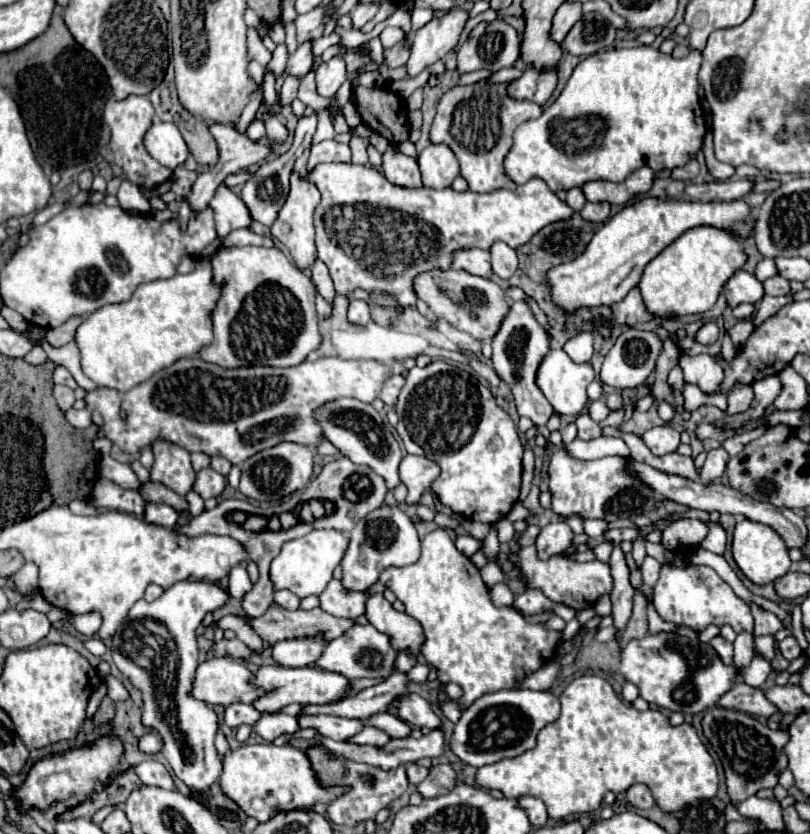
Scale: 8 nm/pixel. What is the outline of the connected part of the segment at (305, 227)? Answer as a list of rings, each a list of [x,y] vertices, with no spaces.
[[[294,171],[292,179],[290,179],[290,195],[284,203],[284,207],[278,213],[276,223],[272,225],[272,235],[276,239],[280,239],[292,253],[292,259],[296,261],[296,265],[300,269],[308,269],[314,259],[316,259],[316,245],[314,245],[314,225],[312,225],[312,215],[316,205],[320,203],[320,193],[314,187],[314,183],[310,183],[308,179],[304,179],[302,171]]]

